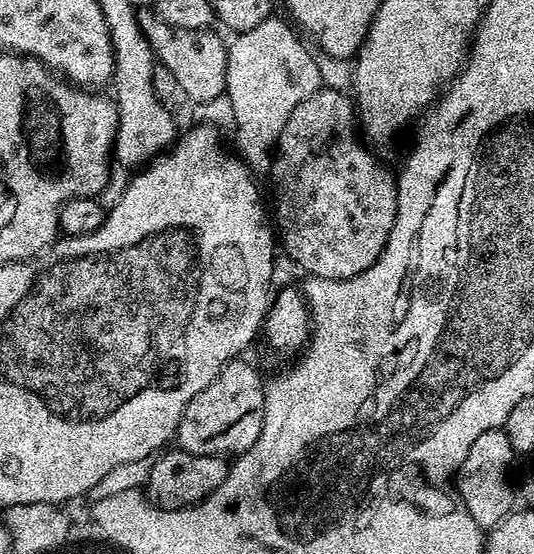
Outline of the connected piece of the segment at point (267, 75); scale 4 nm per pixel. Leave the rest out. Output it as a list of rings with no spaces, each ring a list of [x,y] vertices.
[[[278,17],[265,18],[256,24],[256,28],[241,31],[235,37],[238,39],[226,48],[228,68],[224,98],[230,101],[230,114],[238,129],[239,150],[236,154],[258,176],[269,175],[272,151],[296,104],[323,89],[311,47],[298,39],[299,31],[285,17]]]

